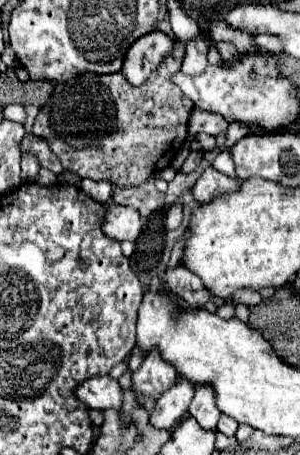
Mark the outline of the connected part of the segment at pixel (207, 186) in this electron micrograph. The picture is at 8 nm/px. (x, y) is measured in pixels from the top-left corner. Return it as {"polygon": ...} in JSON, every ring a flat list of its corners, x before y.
{"polygon":[[207,167,203,171,203,175,197,179,195,187,193,187,193,195,199,203,209,203,211,199,223,195,223,193,233,193,241,187,241,179,237,177,227,177,223,173,219,173,213,167]]}

